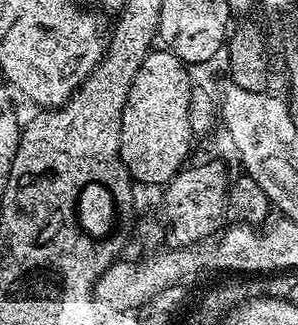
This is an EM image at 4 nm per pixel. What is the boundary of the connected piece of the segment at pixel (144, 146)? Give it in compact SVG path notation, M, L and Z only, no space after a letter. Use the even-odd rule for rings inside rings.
M154 49L148 57L144 57L144 65L140 65L140 73L136 73L128 89L128 101L122 110L120 125L120 157L128 169L131 180L139 184L140 182L159 183L159 185L169 183L179 171L183 170L187 162L185 159L190 155L192 136L188 125L188 97L192 80L186 71L189 71L187 64L173 53L165 49Z

